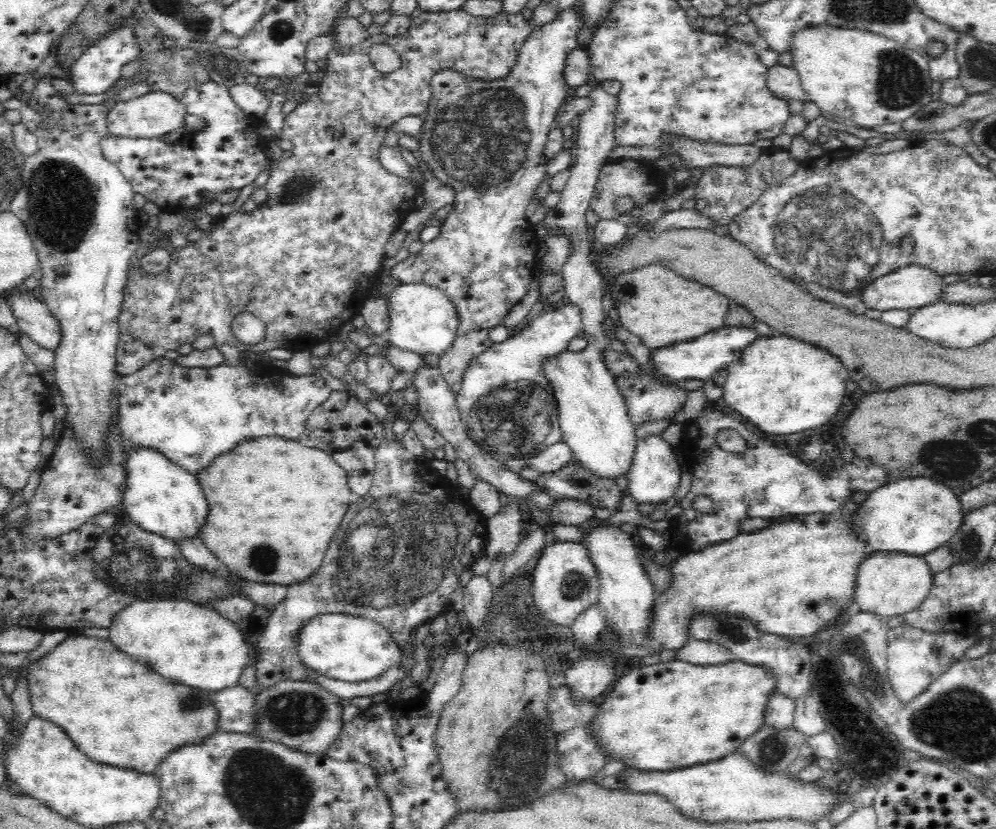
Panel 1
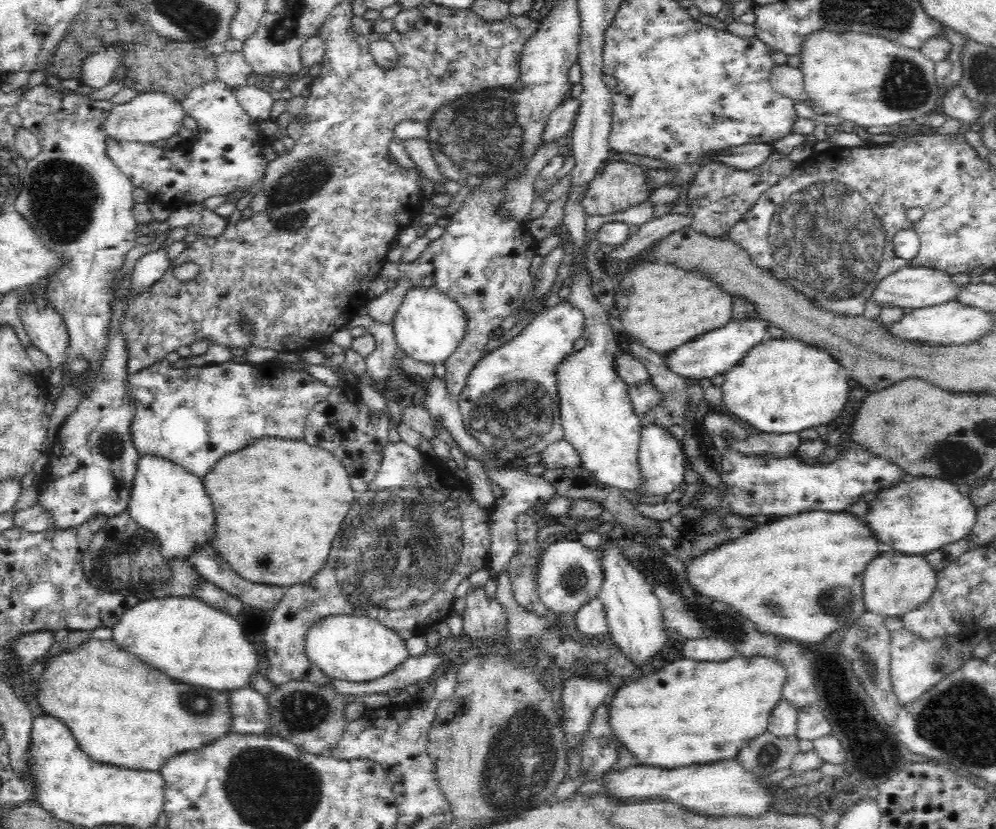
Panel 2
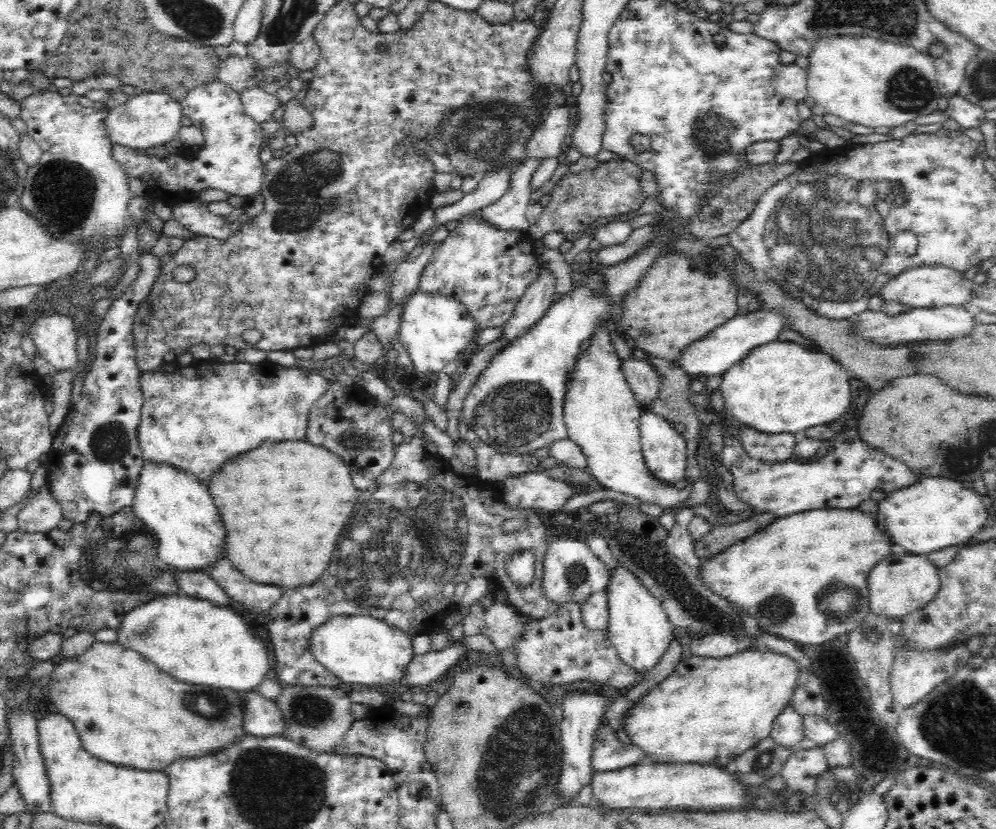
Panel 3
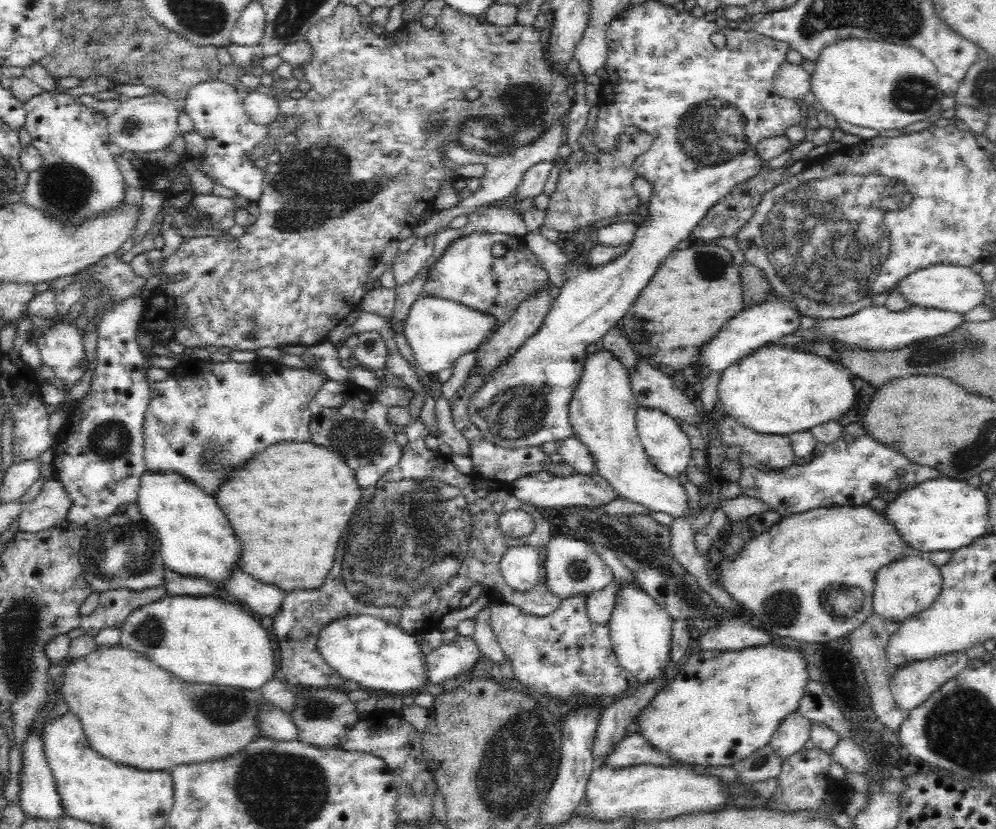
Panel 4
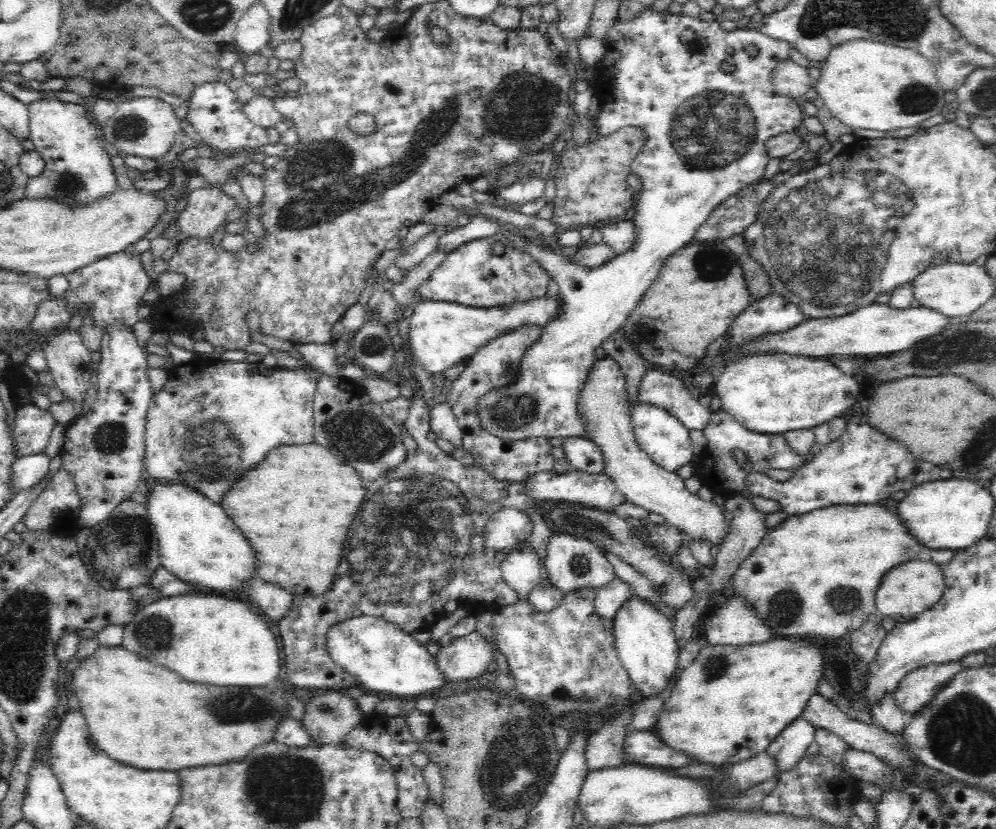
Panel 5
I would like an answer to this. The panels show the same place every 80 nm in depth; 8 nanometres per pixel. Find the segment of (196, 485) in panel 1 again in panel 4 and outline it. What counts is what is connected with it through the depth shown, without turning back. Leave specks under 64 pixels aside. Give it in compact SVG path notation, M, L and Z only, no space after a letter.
M146 470L142 474L136 501L140 505L140 511L144 513L144 518L156 531L160 554L166 569L182 577L201 578L217 586L218 589L226 586L226 582L234 576L236 570L242 570L240 562L244 556L244 548L242 548L242 542L236 537L234 528L230 526L228 517L223 514L223 510L213 496L206 494L187 478L177 474L152 474Z

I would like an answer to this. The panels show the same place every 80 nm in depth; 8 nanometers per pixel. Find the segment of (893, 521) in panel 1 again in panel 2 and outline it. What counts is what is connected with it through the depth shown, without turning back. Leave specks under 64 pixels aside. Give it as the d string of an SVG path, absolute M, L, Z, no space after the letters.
M914 478L912 482L880 492L870 506L868 524L880 542L910 556L924 556L946 544L965 539L978 522L979 506L972 502L970 495L961 494L956 483L940 478Z

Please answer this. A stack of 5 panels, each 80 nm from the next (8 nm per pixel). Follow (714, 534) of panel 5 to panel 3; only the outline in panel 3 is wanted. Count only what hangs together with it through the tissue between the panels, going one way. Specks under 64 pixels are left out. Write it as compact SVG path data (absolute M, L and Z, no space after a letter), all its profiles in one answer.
M605 325L591 340L590 347L578 356L576 372L564 400L564 422L567 436L582 447L589 464L589 473L603 488L632 496L644 504L660 506L662 510L676 510L688 493L672 483L653 476L642 454L639 435L641 404L634 398L622 362L613 351Z

